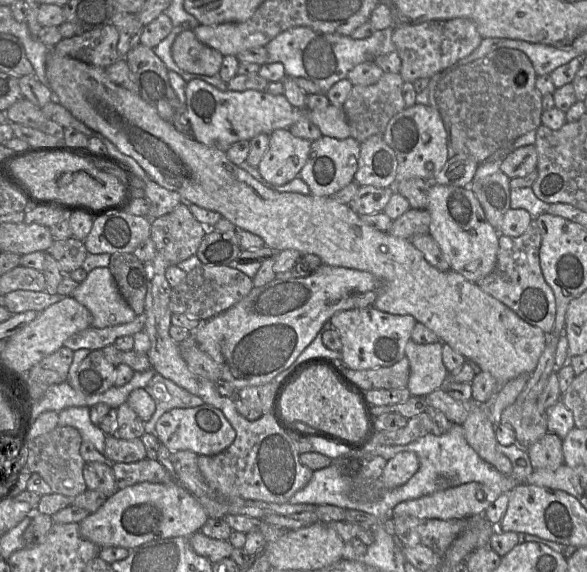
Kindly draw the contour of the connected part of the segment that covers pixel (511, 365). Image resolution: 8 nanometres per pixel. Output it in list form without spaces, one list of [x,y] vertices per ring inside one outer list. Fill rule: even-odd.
[[[51,48],[46,59],[46,77],[48,87],[59,104],[94,132],[111,141],[120,152],[133,158],[150,179],[177,192],[185,203],[218,212],[237,227],[261,237],[265,246],[275,252],[293,249],[301,254],[315,254],[325,265],[373,274],[382,282],[373,305],[376,309],[394,315],[413,316],[417,322],[433,331],[439,341],[448,344],[480,370],[490,373],[499,384],[505,384],[523,373],[531,374],[535,370],[545,349],[547,334],[522,320],[506,305],[482,291],[476,283],[452,270],[443,272],[430,265],[410,240],[374,229],[363,222],[348,205],[331,197],[278,192],[265,187],[232,163],[225,152],[187,137],[170,122],[162,119],[157,110],[139,94],[113,83],[104,68],[59,55]]]

